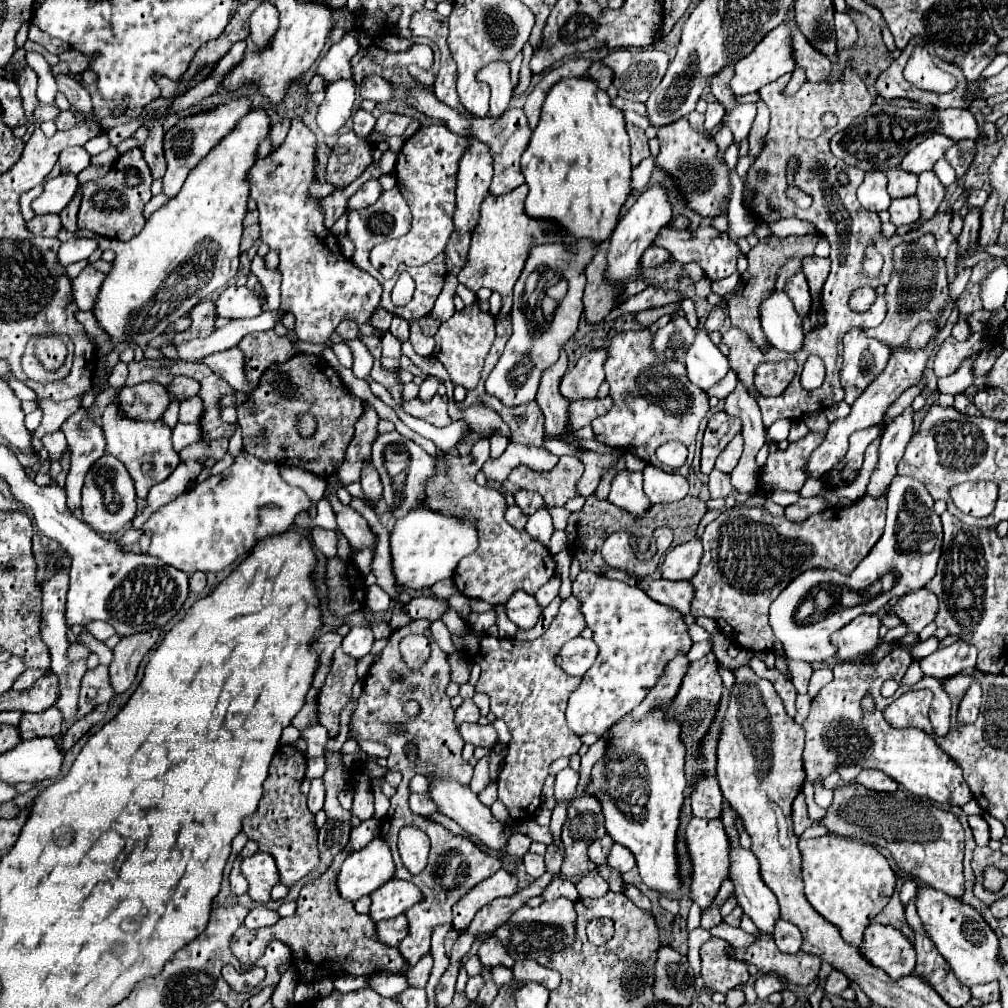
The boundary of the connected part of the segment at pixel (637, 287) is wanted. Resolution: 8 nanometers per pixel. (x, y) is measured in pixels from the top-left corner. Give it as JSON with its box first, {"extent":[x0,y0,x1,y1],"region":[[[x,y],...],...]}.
{"extent":[606,183,672,303],"region":[[[658,183],[652,185],[650,189],[646,189],[636,199],[636,203],[630,207],[630,211],[620,217],[620,221],[612,233],[612,239],[610,239],[608,269],[606,269],[606,275],[612,281],[622,281],[622,285],[624,285],[618,303],[622,303],[624,299],[628,299],[628,297],[632,297],[632,295],[636,295],[648,287],[642,281],[642,273],[638,271],[638,261],[640,261],[642,253],[650,247],[654,237],[658,235],[658,229],[662,229],[662,225],[668,225],[670,219],[672,219],[672,203],[670,203],[670,197],[666,195],[666,189]]]}

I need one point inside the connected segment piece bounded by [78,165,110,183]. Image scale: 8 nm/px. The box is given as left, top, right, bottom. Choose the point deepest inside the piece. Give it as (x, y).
(90, 172)

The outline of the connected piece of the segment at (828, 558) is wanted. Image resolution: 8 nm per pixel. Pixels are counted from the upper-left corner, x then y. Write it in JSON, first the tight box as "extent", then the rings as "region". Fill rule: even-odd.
{"extent":[690,493,886,651],"region":[[[886,493],[882,497],[862,497],[852,507],[834,507],[824,513],[812,515],[802,523],[778,519],[764,509],[730,509],[720,513],[702,533],[704,557],[700,571],[690,579],[696,595],[692,603],[692,615],[706,615],[718,623],[722,633],[744,649],[770,651],[776,647],[776,637],[768,623],[768,607],[794,581],[800,573],[812,567],[836,569],[842,575],[850,575],[858,563],[870,553],[874,543],[882,537],[886,519]]]}

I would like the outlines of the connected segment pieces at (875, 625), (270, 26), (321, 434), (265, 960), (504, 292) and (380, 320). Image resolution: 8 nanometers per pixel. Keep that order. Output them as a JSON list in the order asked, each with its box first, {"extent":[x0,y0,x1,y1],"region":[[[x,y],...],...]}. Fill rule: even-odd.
[{"extent":[830,615,880,661],"region":[[[876,615],[856,617],[850,625],[838,629],[834,637],[830,637],[836,645],[836,659],[852,661],[872,653],[880,645],[878,629],[880,629],[880,619]]]},{"extent":[250,1,278,49],"region":[[[264,1],[250,17],[250,37],[258,49],[266,49],[266,45],[270,45],[270,37],[274,37],[276,31],[278,9],[270,1]]]},{"extent":[238,353,364,477],"region":[[[300,353],[300,355],[290,357],[288,361],[272,363],[272,367],[268,367],[262,373],[260,383],[254,389],[254,393],[248,397],[248,401],[238,405],[238,423],[242,425],[244,437],[254,435],[258,429],[266,429],[266,439],[262,443],[244,443],[244,449],[248,453],[252,453],[264,461],[272,461],[278,465],[294,465],[294,467],[300,467],[314,475],[328,477],[328,475],[334,475],[338,471],[338,467],[342,465],[346,447],[354,437],[356,419],[362,415],[362,411],[364,411],[364,401],[346,389],[346,385],[338,377],[338,373],[322,357]],[[302,413],[314,415],[314,421],[316,421],[314,437],[302,437],[298,433],[298,417]]]},{"extent":[258,941,290,989],"region":[[[270,941],[266,953],[258,961],[258,967],[266,969],[266,979],[258,989],[274,987],[280,981],[280,965],[284,963],[290,963],[290,947],[284,941]]]},{"extent":[458,183,566,321],"region":[[[524,183],[518,189],[502,195],[502,197],[486,195],[486,199],[482,201],[482,209],[480,209],[480,221],[472,233],[472,243],[470,243],[470,253],[468,253],[466,265],[458,273],[458,281],[464,283],[468,289],[476,291],[480,287],[488,287],[502,295],[502,309],[496,315],[498,321],[506,319],[510,315],[512,287],[526,265],[526,257],[530,255],[530,249],[534,245],[542,245],[542,243],[558,243],[558,241],[564,241],[564,237],[566,237],[564,229],[556,221],[532,219],[524,211],[526,193],[528,193],[528,189]]]},{"extent":[370,307,392,333],"region":[[[382,307],[376,311],[376,315],[372,315],[372,321],[370,321],[370,325],[374,325],[374,327],[378,327],[378,329],[382,329],[384,333],[388,331],[388,325],[390,325],[390,317],[392,317],[392,313],[388,313],[388,311],[384,311]]]}]

